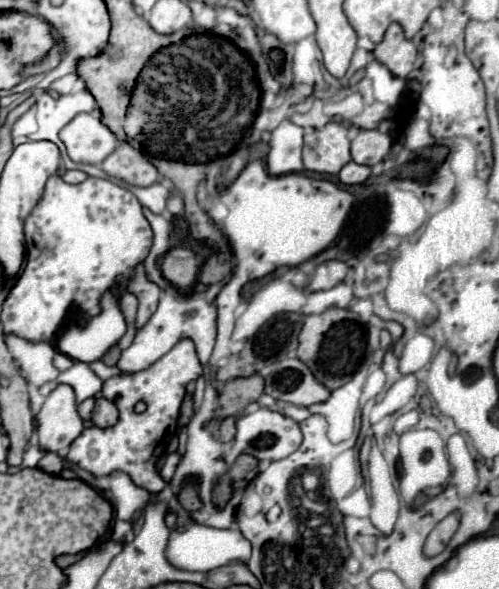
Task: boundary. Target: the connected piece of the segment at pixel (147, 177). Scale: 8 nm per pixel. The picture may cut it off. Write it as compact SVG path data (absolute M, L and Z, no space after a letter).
M121 143L103 163L101 169L109 177L117 177L127 185L149 187L159 179L155 165L151 165L145 155L133 149L129 143Z

